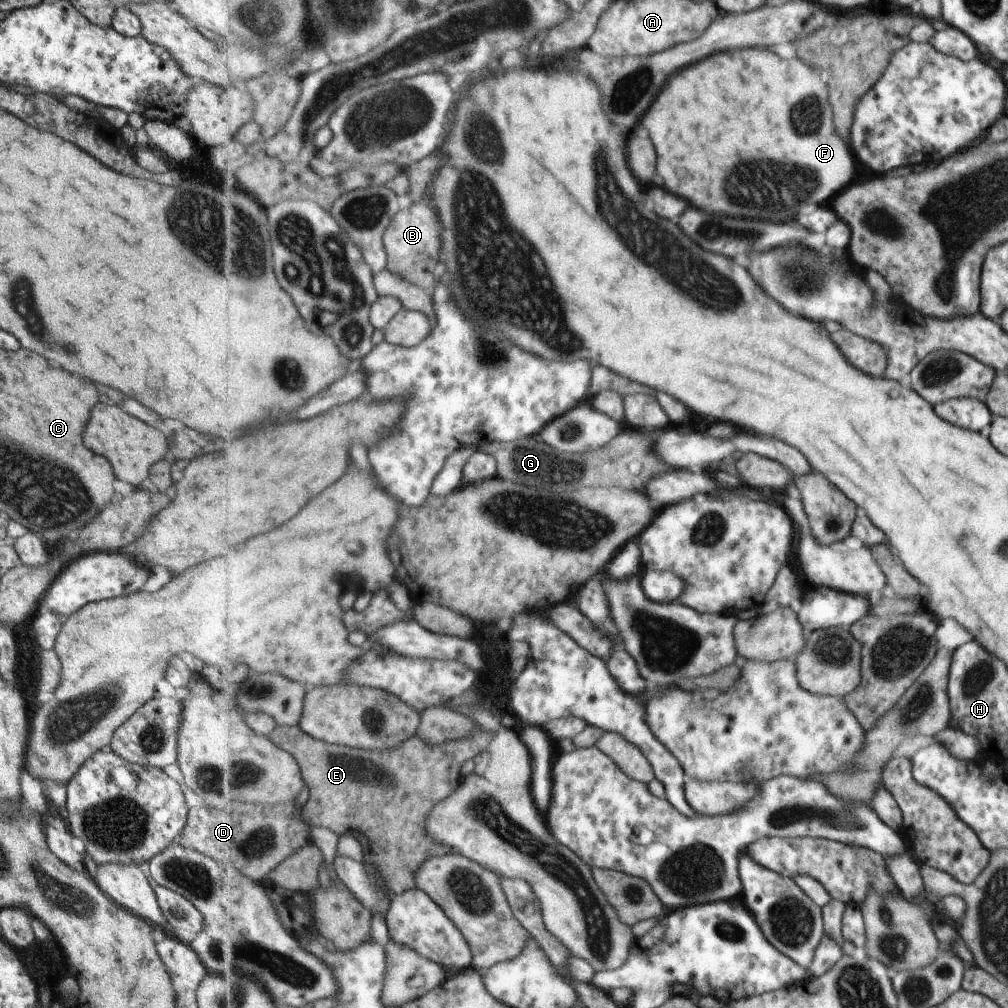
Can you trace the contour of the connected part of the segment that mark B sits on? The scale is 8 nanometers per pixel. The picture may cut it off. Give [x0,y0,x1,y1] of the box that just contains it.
[383,201,441,295]

